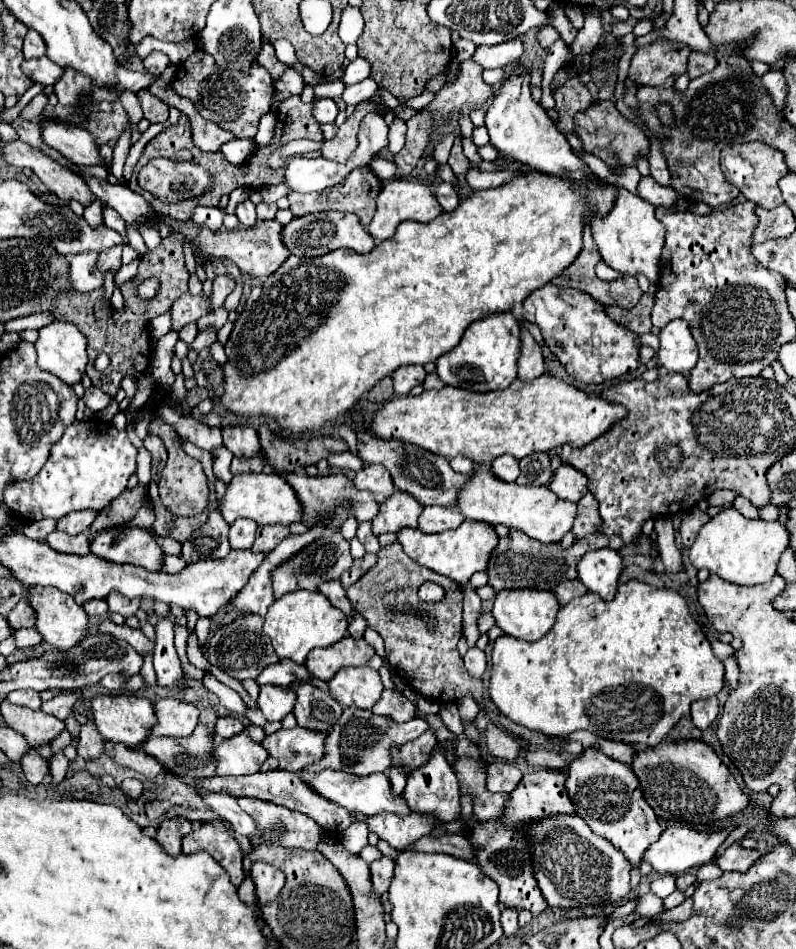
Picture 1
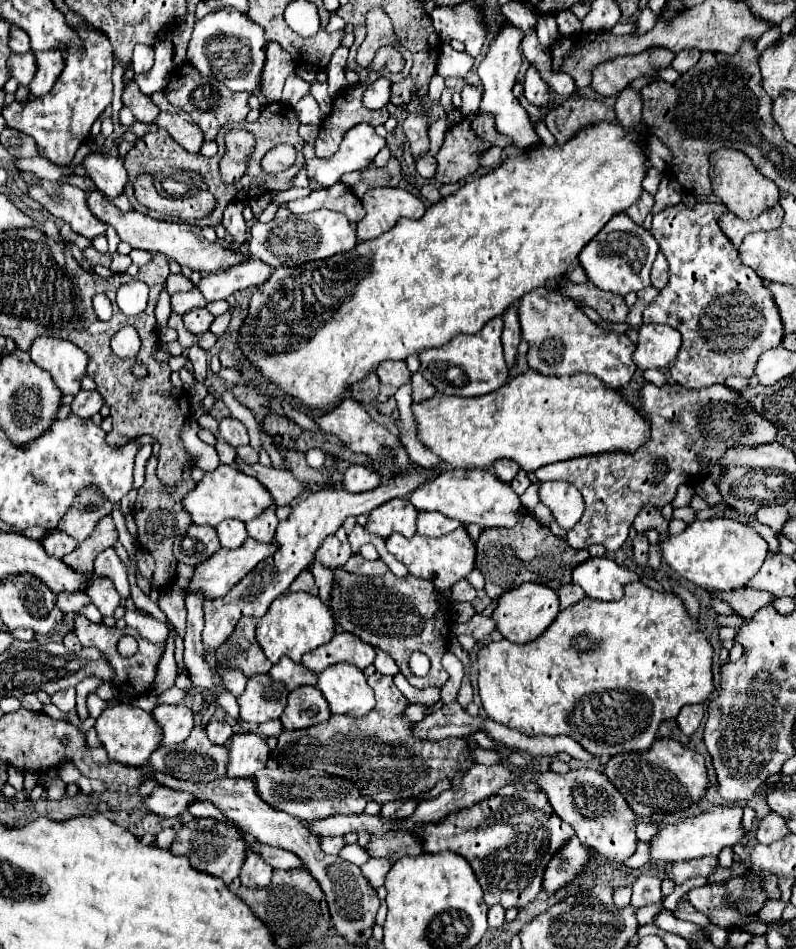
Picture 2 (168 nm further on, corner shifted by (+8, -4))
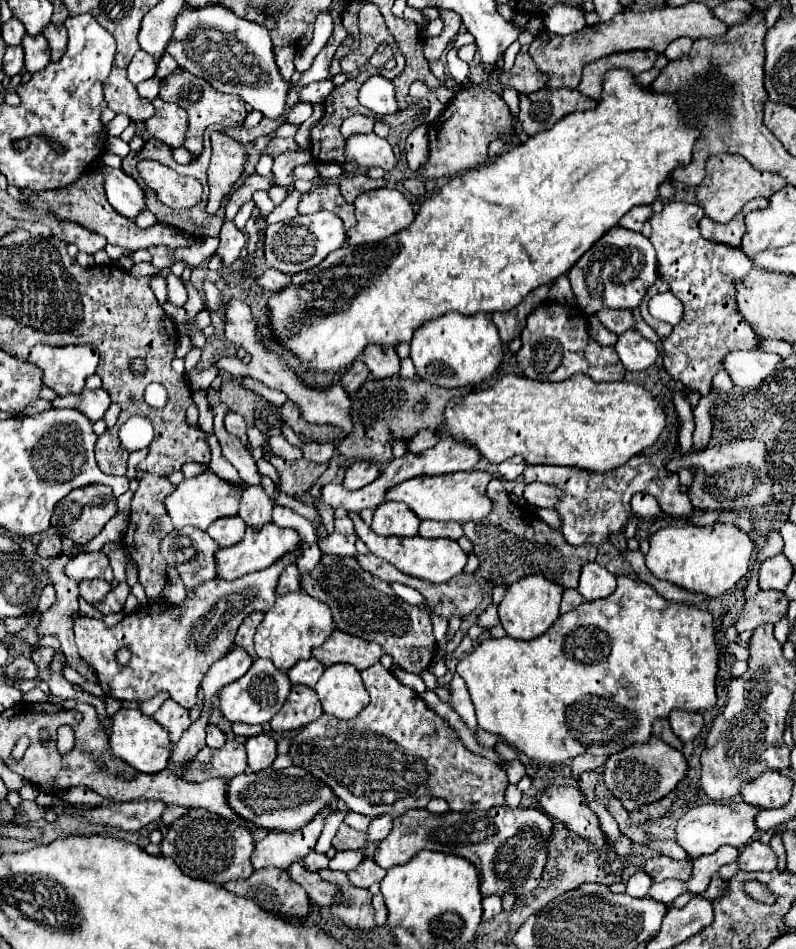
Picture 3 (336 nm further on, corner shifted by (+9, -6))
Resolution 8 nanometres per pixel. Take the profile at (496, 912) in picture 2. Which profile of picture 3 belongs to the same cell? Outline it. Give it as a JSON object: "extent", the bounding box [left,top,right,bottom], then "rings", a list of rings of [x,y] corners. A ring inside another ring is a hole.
{"extent":[483,895,503,919],"rings":[[[489,895],[489,897],[483,899],[483,917],[485,919],[493,919],[501,911],[503,911],[503,907],[501,907],[501,897],[499,895],[493,895],[493,897]]]}

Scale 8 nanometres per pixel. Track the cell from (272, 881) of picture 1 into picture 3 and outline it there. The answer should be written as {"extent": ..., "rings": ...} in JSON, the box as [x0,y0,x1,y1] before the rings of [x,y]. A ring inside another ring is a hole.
{"extent":[251,811,331,869],"rings":[[[321,811],[317,819],[307,823],[301,831],[293,833],[269,833],[261,841],[255,843],[255,851],[251,855],[251,863],[255,869],[265,869],[265,867],[279,867],[287,869],[295,861],[295,851],[303,851],[303,857],[313,851],[321,831],[325,817],[331,811]]]}

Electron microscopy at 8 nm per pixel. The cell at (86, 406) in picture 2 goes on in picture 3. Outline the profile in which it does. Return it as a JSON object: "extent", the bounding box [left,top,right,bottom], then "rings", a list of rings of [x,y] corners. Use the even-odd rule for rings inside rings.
{"extent":[53,389,111,421],"rings":[[[83,389],[77,395],[65,395],[53,401],[53,407],[67,407],[67,409],[77,409],[81,411],[89,421],[97,421],[105,415],[105,411],[109,409],[111,399],[103,389],[91,391],[91,389]]]}

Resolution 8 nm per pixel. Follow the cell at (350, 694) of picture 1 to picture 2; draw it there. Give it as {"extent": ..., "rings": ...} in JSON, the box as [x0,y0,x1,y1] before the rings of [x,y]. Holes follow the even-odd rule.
{"extent":[318,663,374,717],"rings":[[[350,663],[326,667],[318,675],[318,687],[324,693],[332,713],[362,717],[374,707],[374,691],[366,683],[364,673]]]}

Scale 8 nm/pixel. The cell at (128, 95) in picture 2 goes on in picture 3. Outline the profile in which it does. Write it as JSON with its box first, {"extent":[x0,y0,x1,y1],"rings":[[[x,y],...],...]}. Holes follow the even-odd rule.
{"extent":[105,67,155,123],"rings":[[[113,67],[109,79],[105,81],[105,101],[115,113],[131,117],[135,123],[145,123],[155,115],[155,107],[149,99],[141,99],[135,85],[129,83],[125,71]]]}

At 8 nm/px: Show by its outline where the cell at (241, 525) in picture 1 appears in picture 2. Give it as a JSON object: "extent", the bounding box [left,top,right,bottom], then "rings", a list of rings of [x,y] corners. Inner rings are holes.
{"extent":[216,519,248,549],"rings":[[[226,519],[226,521],[222,521],[216,527],[216,531],[218,531],[222,547],[226,547],[226,549],[240,547],[246,541],[246,537],[248,537],[246,529],[244,529],[244,523],[238,521],[238,519]]]}

